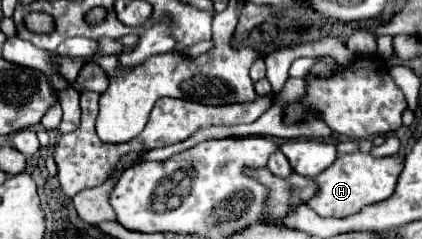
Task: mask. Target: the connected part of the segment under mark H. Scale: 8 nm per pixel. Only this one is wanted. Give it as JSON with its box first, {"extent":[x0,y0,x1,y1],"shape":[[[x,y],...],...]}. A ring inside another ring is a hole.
{"extent":[308,151,404,217],"shape":[[[360,151],[350,155],[340,155],[326,171],[322,171],[316,177],[320,191],[314,199],[308,201],[308,205],[320,217],[350,217],[366,205],[386,201],[386,197],[394,193],[394,185],[398,183],[398,173],[402,173],[402,161],[404,159],[400,155],[376,159],[370,153],[360,153]]]}

